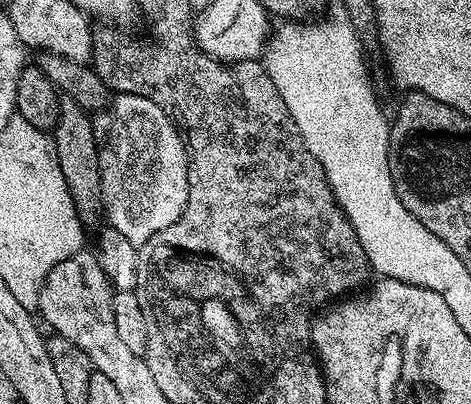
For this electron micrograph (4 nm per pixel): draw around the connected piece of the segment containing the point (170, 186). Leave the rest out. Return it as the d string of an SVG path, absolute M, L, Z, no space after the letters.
M134 93L117 94L108 106L93 118L92 124L98 141L98 165L102 173L103 214L111 227L118 229L118 233L122 233L122 237L126 237L126 241L130 241L139 249L147 239L154 237L154 233L174 225L174 221L178 221L178 217L182 217L182 213L186 209L186 201L188 200L188 152L184 150L184 137L181 135L179 127L173 123L170 116L154 100L138 97Z

